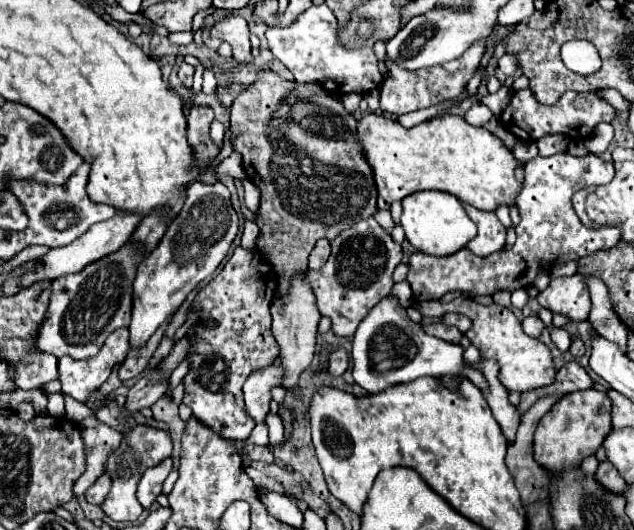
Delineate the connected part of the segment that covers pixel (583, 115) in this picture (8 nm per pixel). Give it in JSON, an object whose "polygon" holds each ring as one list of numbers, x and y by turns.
{"polygon":[[525,89,525,91,513,93,511,103,501,113,501,123,509,133,513,133,521,141,537,141,537,139,541,139,545,135,553,135,553,133,567,135,571,141,585,141,593,135,593,131,599,123,609,123,613,117,615,117,615,109,609,103,605,103,603,99,599,99,595,93,569,91,559,97,557,105,543,107,535,101,531,89]]}

